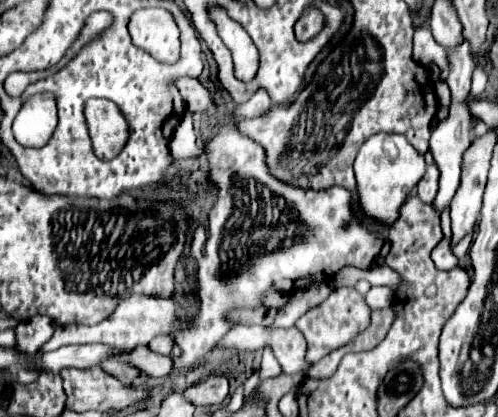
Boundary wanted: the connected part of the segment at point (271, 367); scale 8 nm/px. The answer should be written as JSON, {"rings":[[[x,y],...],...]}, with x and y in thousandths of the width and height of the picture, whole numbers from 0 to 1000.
{"rings":[[[532,837],[532,842],[528,842],[528,871],[524,871],[524,885],[520,885],[520,914],[560,904],[564,894],[568,894],[568,885],[560,880],[556,861],[548,856],[548,847],[544,847],[540,837]]]}

